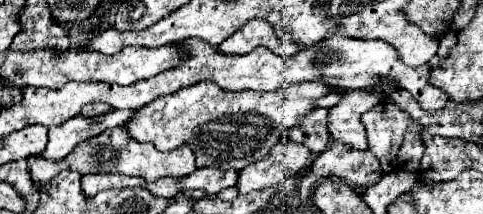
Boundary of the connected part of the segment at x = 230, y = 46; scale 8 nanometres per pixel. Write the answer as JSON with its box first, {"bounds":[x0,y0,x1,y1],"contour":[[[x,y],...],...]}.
{"bounds":[218,20,300,56],"contour":[[[248,20],[248,24],[236,30],[236,34],[228,36],[228,40],[218,46],[218,50],[224,54],[248,54],[258,46],[266,46],[280,56],[294,56],[300,52],[298,44],[280,42],[266,20]]]}

